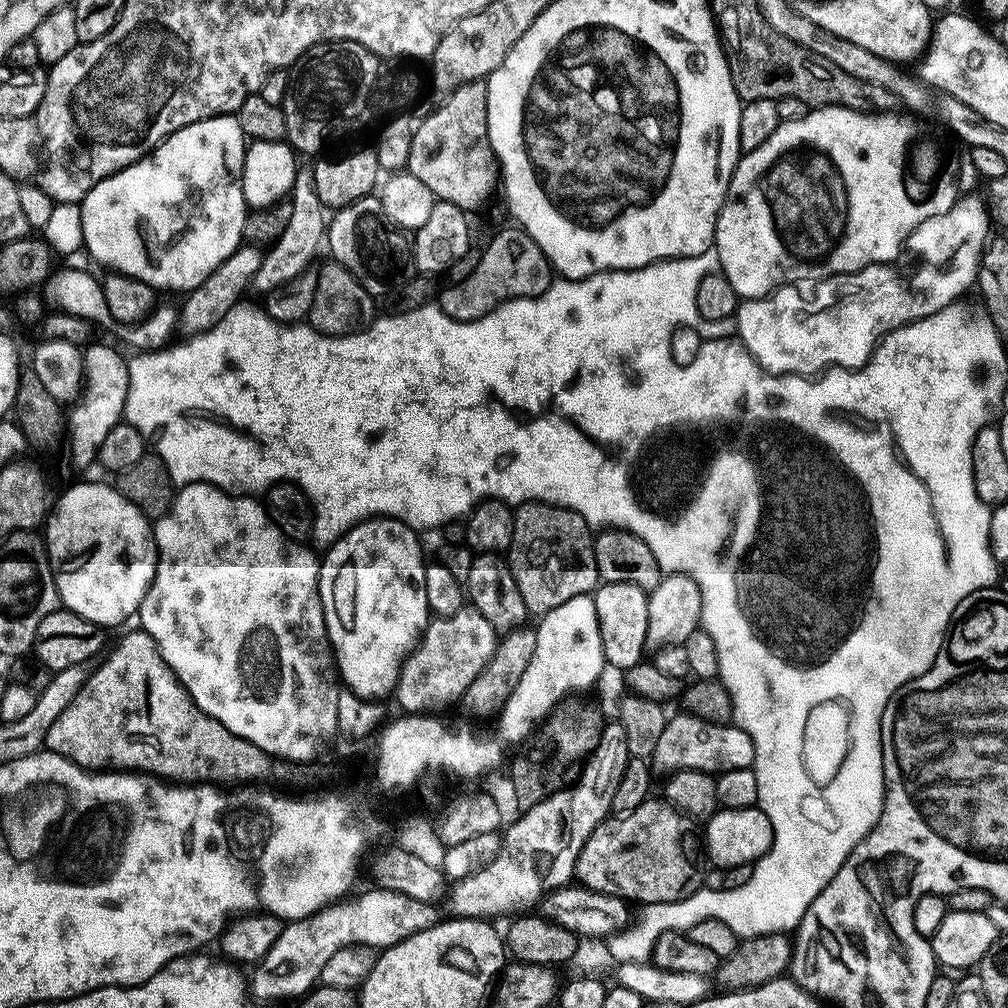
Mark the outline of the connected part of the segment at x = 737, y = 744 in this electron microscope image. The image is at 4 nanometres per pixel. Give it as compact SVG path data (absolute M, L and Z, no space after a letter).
M687 714L679 715L673 715L669 719L666 730L662 730L662 738L658 738L658 746L654 746L650 764L657 773L671 774L694 770L695 772L719 774L753 767L752 739L741 728L737 728L731 723L711 724Z

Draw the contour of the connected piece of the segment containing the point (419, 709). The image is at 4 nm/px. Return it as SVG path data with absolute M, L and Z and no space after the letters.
M471 606L458 610L450 618L433 619L400 667L394 697L408 714L432 714L435 708L448 708L455 700L456 703L463 701L470 682L482 674L497 643L498 633Z

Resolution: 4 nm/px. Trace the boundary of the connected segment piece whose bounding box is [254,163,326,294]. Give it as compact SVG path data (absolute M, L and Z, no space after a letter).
M301 163L296 169L296 181L290 193L292 213L290 222L286 222L284 232L275 244L267 249L260 262L260 269L254 281L254 288L260 292L275 293L281 285L295 278L298 273L309 267L308 262L316 252L316 247L321 247L326 236L326 209L318 198L318 190L314 182L311 163Z

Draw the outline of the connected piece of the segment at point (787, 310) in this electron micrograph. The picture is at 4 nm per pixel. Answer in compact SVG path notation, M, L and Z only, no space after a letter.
M961 195L954 202L954 206L950 206L950 210L946 210L946 214L938 214L934 218L930 218L926 222L922 222L914 229L907 238L906 252L909 252L912 257L909 260L901 259L899 263L889 262L886 264L871 264L857 272L847 272L841 276L826 276L823 280L815 281L805 292L799 292L799 287L785 286L776 289L770 296L762 296L759 300L744 300L736 309L734 317L734 325L740 333L738 339L744 345L744 349L752 355L760 365L763 366L765 372L773 374L791 374L794 376L815 377L817 374L823 373L825 370L835 366L838 368L863 368L876 351L877 344L884 339L888 333L898 330L902 326L906 326L910 322L908 316L908 308L912 314L931 314L942 310L948 304L957 303L961 299L960 296L968 287L977 283L980 274L980 257L984 254L984 249L990 240L988 234L988 222L990 224L990 209L986 203L985 197L980 196L964 196Z

